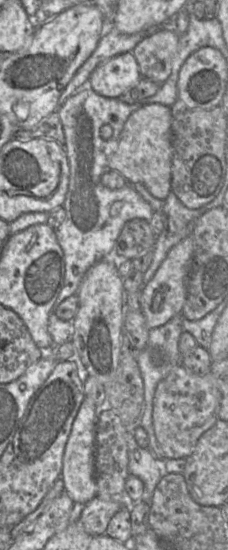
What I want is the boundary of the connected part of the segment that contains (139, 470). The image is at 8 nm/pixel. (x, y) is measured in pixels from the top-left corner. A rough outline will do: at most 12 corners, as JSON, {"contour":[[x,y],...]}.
{"contour":[[126,434],[129,472],[144,483],[142,500],[150,506],[165,461]]}

